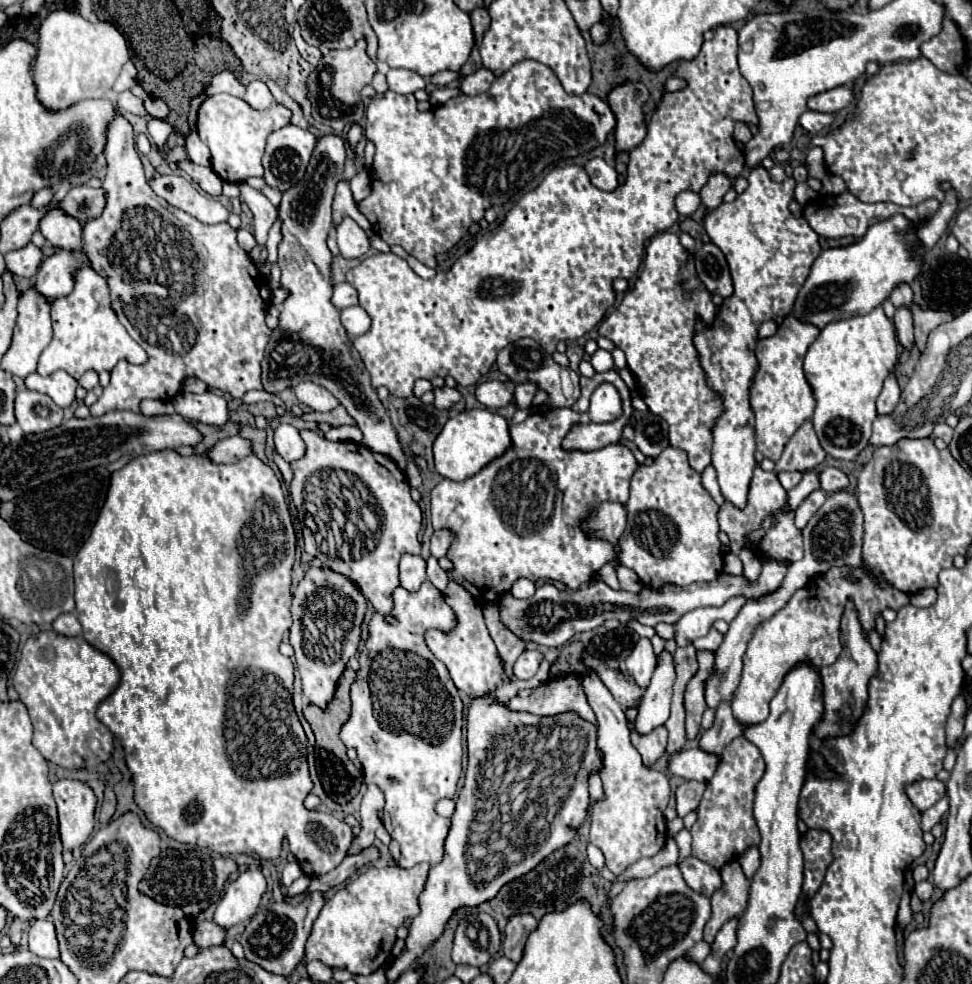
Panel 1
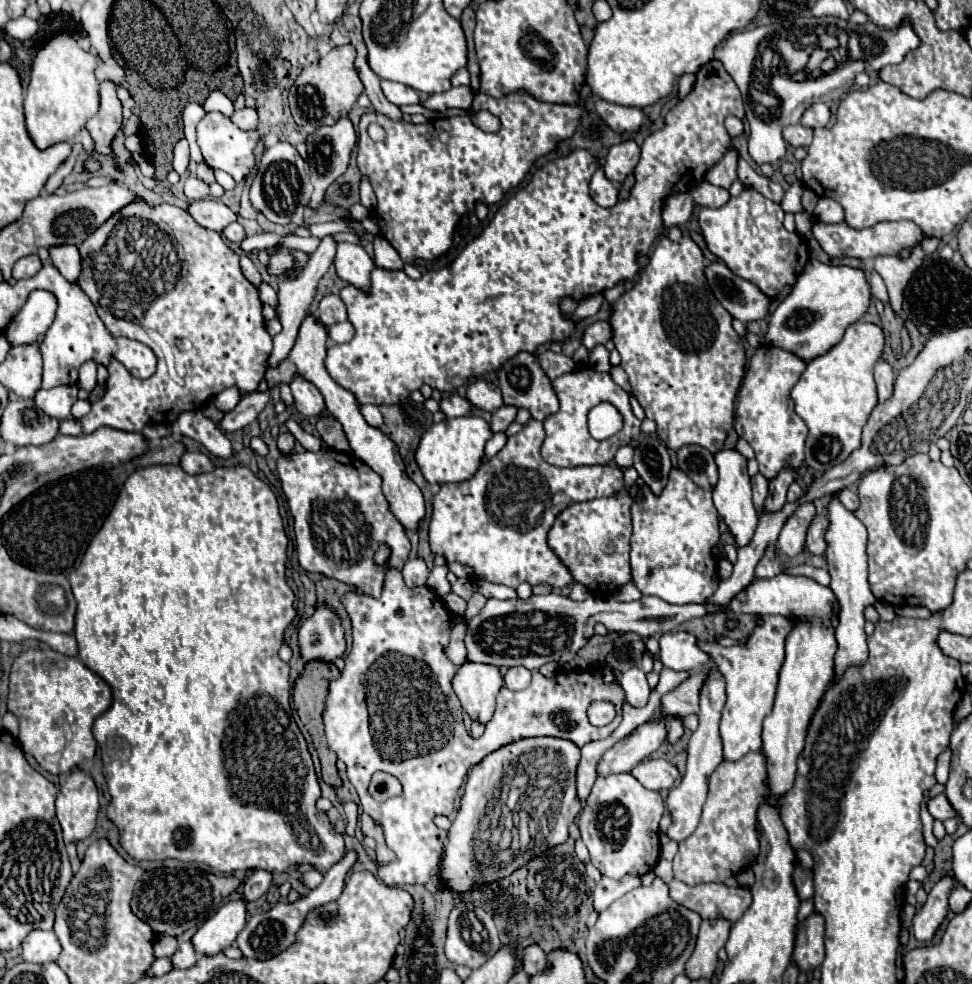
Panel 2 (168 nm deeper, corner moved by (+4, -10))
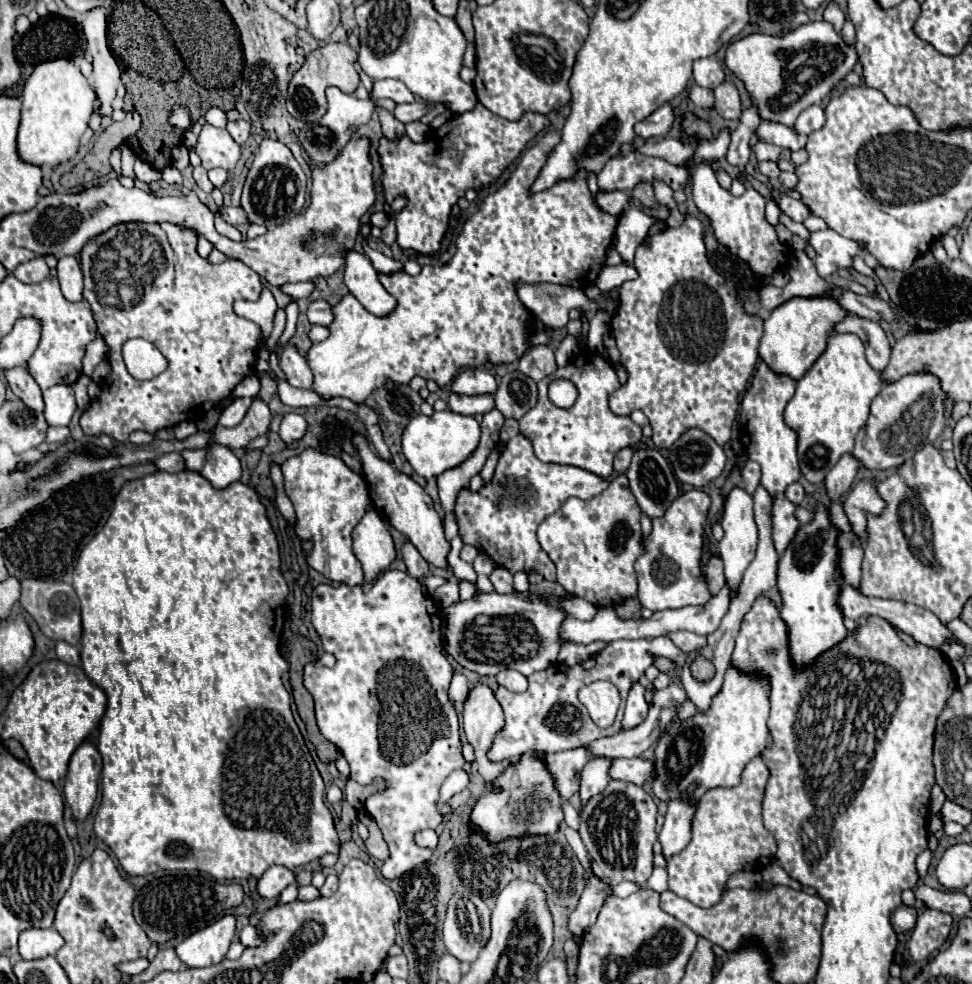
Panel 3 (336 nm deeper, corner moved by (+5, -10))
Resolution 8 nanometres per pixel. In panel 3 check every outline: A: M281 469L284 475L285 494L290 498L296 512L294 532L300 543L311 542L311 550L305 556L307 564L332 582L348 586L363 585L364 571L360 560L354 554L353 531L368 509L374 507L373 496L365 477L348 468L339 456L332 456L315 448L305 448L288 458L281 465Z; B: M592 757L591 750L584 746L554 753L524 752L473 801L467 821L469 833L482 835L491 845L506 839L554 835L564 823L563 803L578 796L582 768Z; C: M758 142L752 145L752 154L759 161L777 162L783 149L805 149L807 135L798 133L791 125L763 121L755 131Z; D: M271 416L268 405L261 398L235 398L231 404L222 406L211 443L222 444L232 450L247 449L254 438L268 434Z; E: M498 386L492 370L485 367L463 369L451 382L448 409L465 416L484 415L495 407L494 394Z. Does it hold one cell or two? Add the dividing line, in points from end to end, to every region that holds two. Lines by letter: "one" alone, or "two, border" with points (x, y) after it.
A: one
B: two, border (544, 752), (542, 757), (553, 777), (559, 796), (564, 801)
C: two, border (758, 139), (764, 139), (778, 145), (782, 149)
D: two, border (254, 397), (242, 419), (236, 425), (225, 427), (218, 424)
E: two, border (452, 392), (466, 395), (483, 393), (493, 395)

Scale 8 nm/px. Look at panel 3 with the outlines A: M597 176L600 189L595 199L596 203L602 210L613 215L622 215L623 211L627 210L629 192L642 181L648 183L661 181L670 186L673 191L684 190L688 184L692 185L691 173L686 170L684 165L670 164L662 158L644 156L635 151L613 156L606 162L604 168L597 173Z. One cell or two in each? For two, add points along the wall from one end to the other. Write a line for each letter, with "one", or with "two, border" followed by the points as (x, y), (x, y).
A: two, border (599, 190), (619, 189), (628, 192)

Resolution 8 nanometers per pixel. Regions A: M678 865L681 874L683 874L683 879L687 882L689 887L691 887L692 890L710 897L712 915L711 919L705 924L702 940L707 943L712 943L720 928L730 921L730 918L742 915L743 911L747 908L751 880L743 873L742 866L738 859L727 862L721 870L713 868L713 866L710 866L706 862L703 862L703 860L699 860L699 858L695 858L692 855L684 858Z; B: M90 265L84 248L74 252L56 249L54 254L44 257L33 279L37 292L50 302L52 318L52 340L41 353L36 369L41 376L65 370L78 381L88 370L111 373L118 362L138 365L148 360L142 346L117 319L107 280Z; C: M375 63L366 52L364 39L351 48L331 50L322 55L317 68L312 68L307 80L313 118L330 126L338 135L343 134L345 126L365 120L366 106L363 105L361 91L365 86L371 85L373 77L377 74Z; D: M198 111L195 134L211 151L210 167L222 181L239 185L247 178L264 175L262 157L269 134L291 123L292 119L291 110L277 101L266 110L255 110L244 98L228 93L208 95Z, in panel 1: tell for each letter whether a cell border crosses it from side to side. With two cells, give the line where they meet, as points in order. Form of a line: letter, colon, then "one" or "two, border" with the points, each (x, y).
A: two, border (721, 870), (719, 872), (721, 884), (709, 896)
B: two, border (89, 267), (84, 266), (75, 275), (74, 286), (68, 293), (56, 297), (50, 303)
C: one
D: one

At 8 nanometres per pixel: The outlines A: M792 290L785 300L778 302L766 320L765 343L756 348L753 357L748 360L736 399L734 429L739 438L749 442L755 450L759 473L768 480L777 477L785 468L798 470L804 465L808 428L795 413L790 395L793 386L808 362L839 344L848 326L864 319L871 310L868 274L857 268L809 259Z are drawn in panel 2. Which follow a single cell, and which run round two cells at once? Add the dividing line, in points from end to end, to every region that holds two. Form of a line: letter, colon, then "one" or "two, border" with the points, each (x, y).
A: two, border (764, 345), (775, 345), (786, 351), (793, 352), (806, 363)

